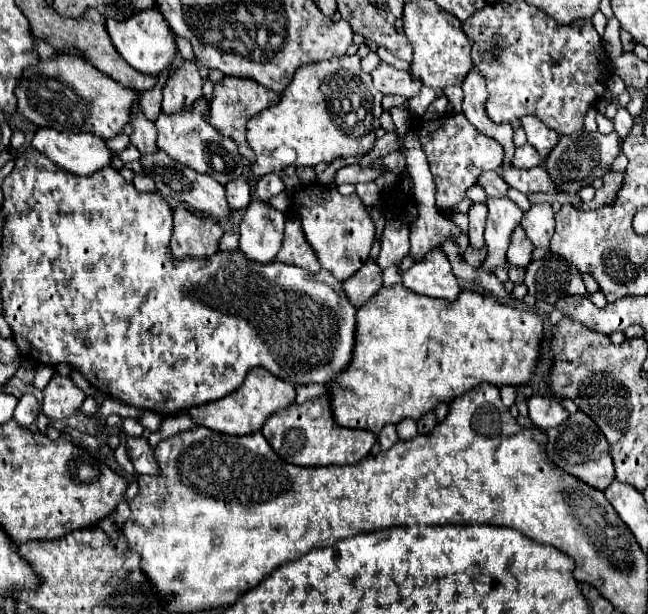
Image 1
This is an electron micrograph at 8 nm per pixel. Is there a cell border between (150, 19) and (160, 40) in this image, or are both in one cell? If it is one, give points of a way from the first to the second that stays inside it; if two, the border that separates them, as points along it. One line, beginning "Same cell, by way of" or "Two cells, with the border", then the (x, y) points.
Same cell, by way of (159, 29)

